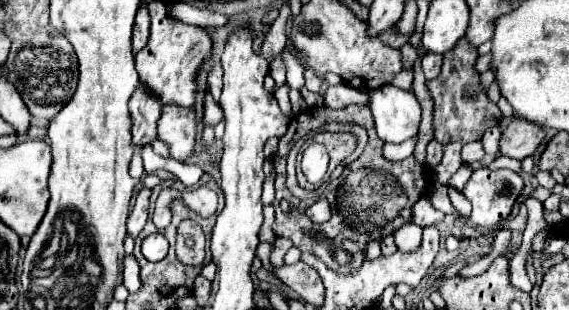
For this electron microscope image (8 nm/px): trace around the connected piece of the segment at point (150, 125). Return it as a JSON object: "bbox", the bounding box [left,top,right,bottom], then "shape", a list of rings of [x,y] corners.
{"bbox":[130,84,162,148],"shape":[[[138,84],[130,98],[130,114],[134,120],[132,126],[132,142],[140,148],[156,140],[156,122],[160,118],[162,102],[156,94],[148,94],[144,84]]]}

